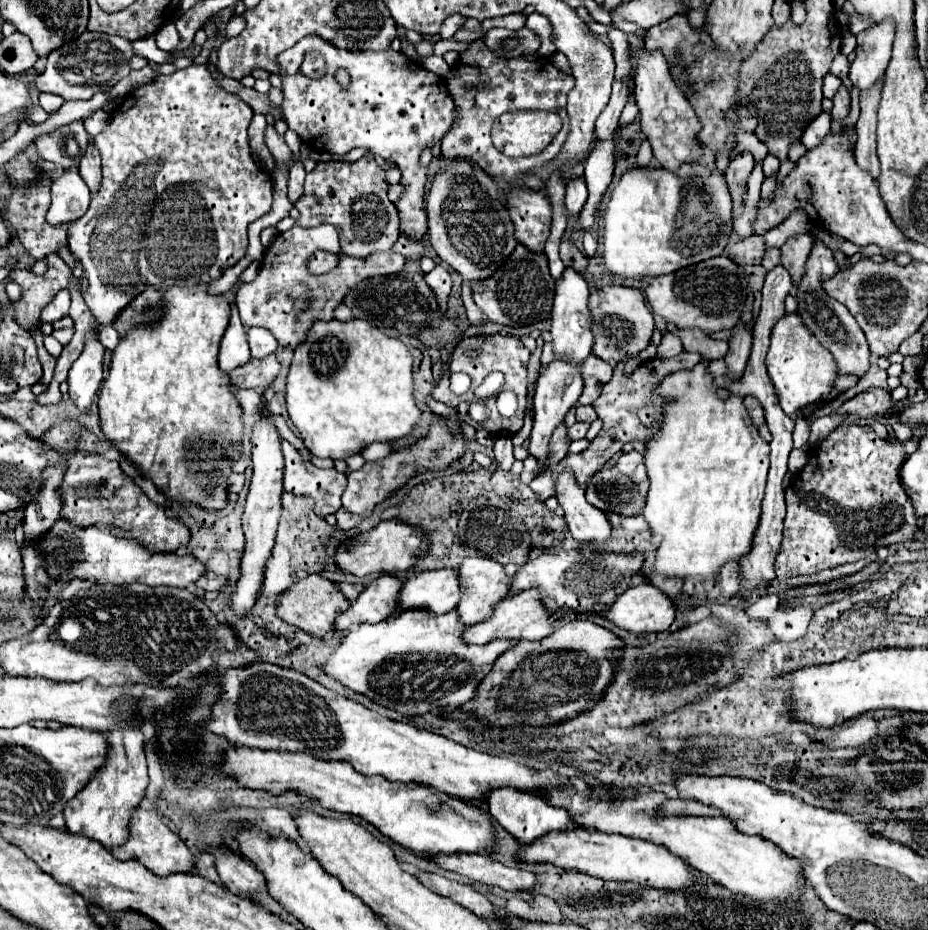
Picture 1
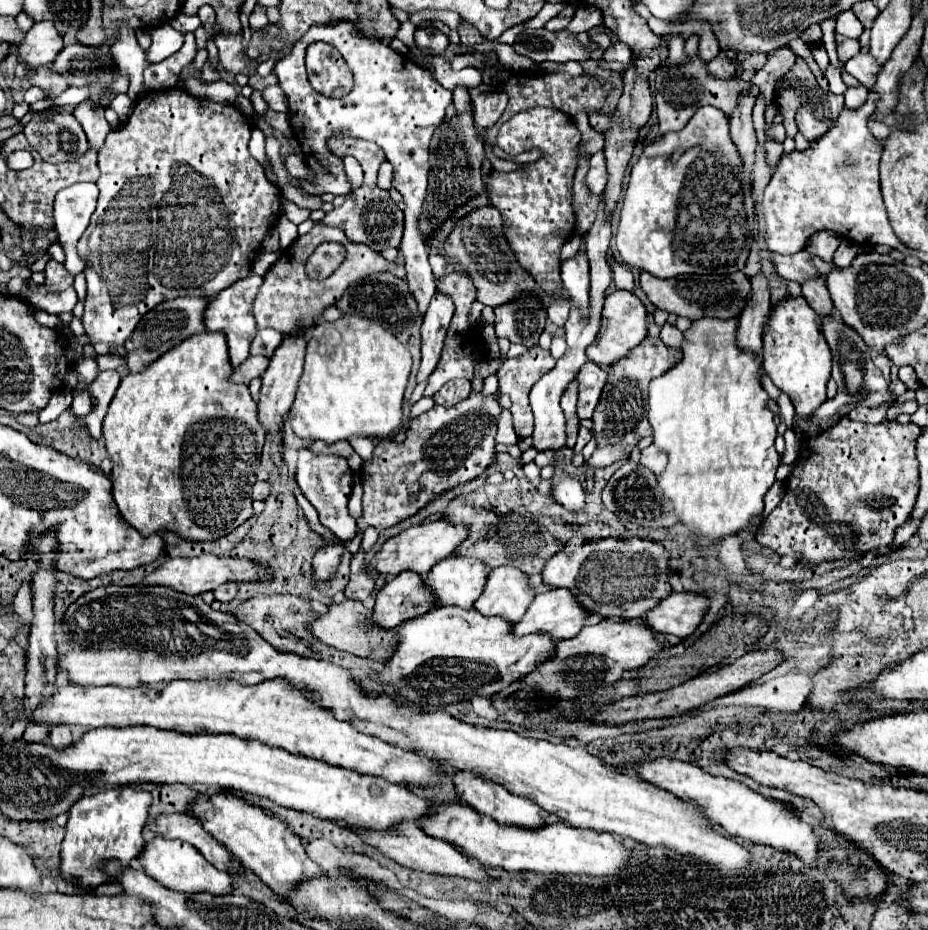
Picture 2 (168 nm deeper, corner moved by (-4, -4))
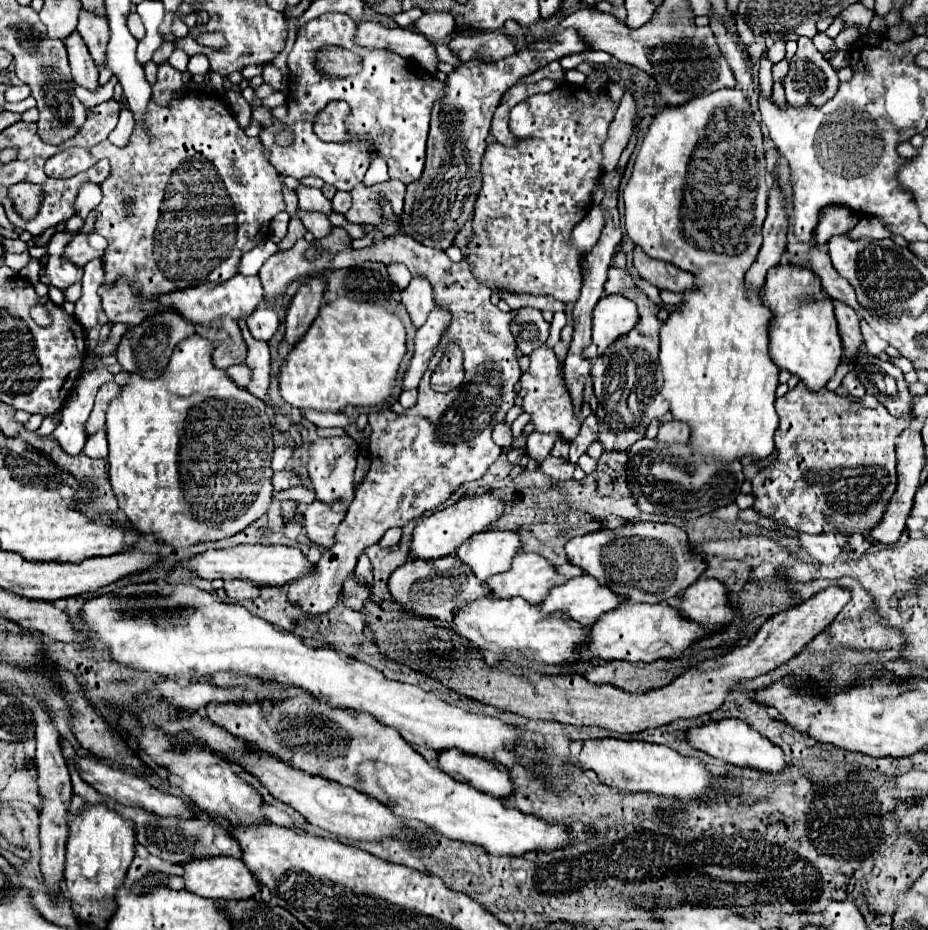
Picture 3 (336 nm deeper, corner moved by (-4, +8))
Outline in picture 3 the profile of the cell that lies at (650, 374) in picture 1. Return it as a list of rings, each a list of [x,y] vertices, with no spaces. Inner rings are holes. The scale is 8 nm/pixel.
[[[631,288],[621,294],[637,304],[639,322],[629,334],[617,338],[605,350],[605,354],[595,360],[591,370],[593,388],[599,402],[595,410],[595,416],[599,418],[599,442],[605,446],[607,452],[631,448],[631,444],[645,438],[651,418],[659,418],[669,412],[667,400],[661,396],[663,374],[659,370],[659,328],[661,328],[661,320],[657,318],[659,308],[639,288]]]

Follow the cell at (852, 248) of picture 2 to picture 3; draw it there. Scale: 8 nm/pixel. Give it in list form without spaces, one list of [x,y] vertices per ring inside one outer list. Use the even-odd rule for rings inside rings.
[[[861,218],[859,226],[855,226],[849,232],[851,238],[861,238],[861,236],[869,236],[869,238],[891,238],[891,232],[883,226],[881,218]]]

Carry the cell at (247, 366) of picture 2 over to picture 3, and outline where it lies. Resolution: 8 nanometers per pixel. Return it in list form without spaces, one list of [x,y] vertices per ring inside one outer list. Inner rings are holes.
[[[219,318],[219,330],[209,330],[209,326],[195,326],[195,334],[211,340],[215,346],[211,358],[213,364],[221,370],[241,364],[247,356],[247,344],[241,336],[241,330],[231,318]]]

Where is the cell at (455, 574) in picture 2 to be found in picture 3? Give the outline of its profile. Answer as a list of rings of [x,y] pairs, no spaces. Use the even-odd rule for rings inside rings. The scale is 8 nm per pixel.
[[[487,530],[463,542],[457,556],[471,566],[471,570],[481,582],[485,582],[489,576],[509,570],[519,550],[521,538],[515,532]]]

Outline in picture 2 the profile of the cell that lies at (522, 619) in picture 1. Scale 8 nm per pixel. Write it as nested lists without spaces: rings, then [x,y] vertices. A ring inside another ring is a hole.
[[[549,590],[549,592],[541,592],[535,596],[535,600],[531,602],[531,606],[527,608],[525,616],[515,622],[511,626],[511,634],[517,634],[517,636],[525,636],[525,634],[547,634],[551,636],[553,640],[563,640],[563,638],[573,638],[579,634],[579,630],[585,626],[585,618],[589,616],[589,612],[585,608],[581,608],[575,600],[575,596],[569,592],[569,590]]]

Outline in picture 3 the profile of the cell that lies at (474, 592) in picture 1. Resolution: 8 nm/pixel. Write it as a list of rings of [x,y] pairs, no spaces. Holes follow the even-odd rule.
[[[519,552],[513,560],[511,570],[491,576],[487,580],[495,598],[515,598],[521,596],[527,602],[543,602],[553,586],[567,582],[567,576],[561,576],[551,562],[539,554]]]

